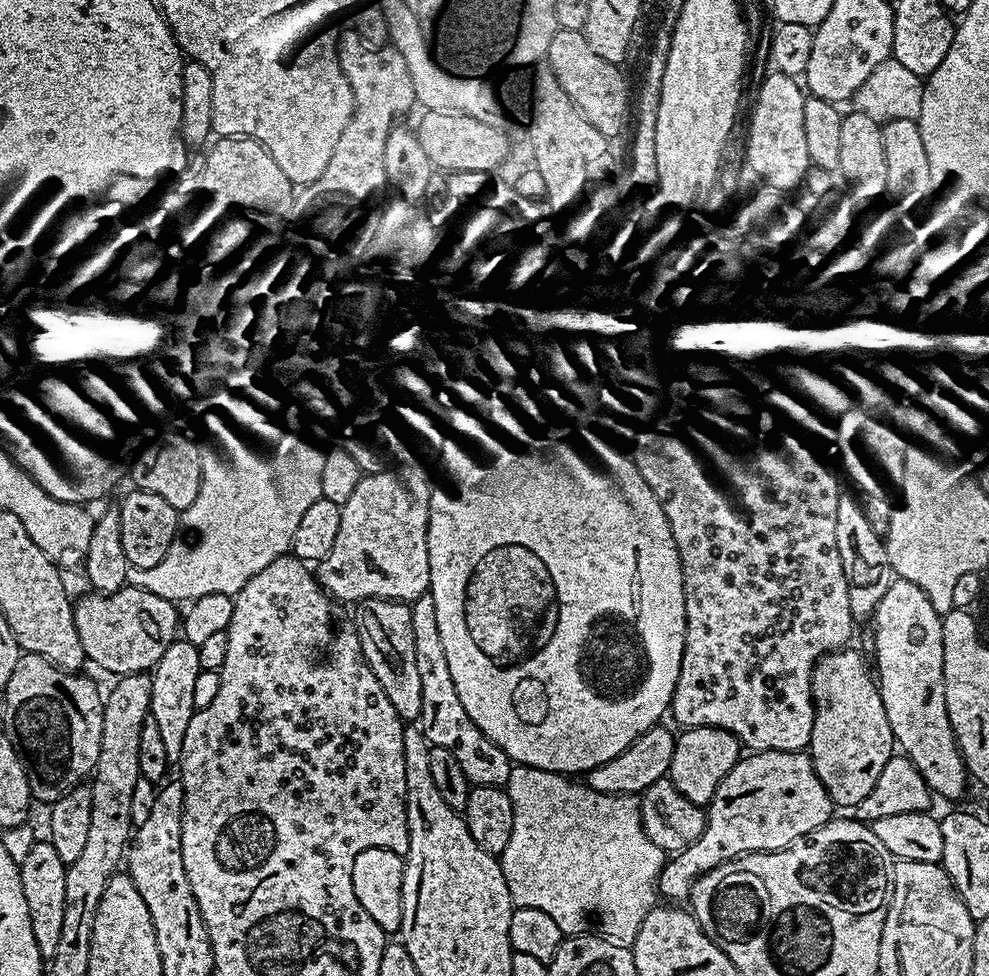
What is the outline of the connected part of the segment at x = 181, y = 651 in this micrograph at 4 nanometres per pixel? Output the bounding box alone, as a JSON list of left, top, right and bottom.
[150,638,201,761]

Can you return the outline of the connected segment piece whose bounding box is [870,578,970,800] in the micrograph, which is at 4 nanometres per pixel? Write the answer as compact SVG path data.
M899 578L893 579L870 621L872 640L876 643L874 672L899 751L907 756L918 774L922 774L937 797L956 800L963 794L964 783L969 783L970 777L946 710L943 625L941 613L934 610L924 591L914 586L914 582Z

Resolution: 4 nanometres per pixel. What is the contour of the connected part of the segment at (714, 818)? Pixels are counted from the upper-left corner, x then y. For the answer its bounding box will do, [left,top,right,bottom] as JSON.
[658,752,834,902]

